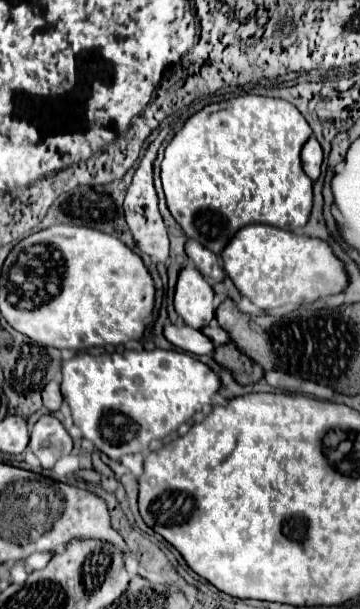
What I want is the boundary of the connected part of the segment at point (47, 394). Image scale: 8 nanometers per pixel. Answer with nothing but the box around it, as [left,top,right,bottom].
[43,382,61,412]

